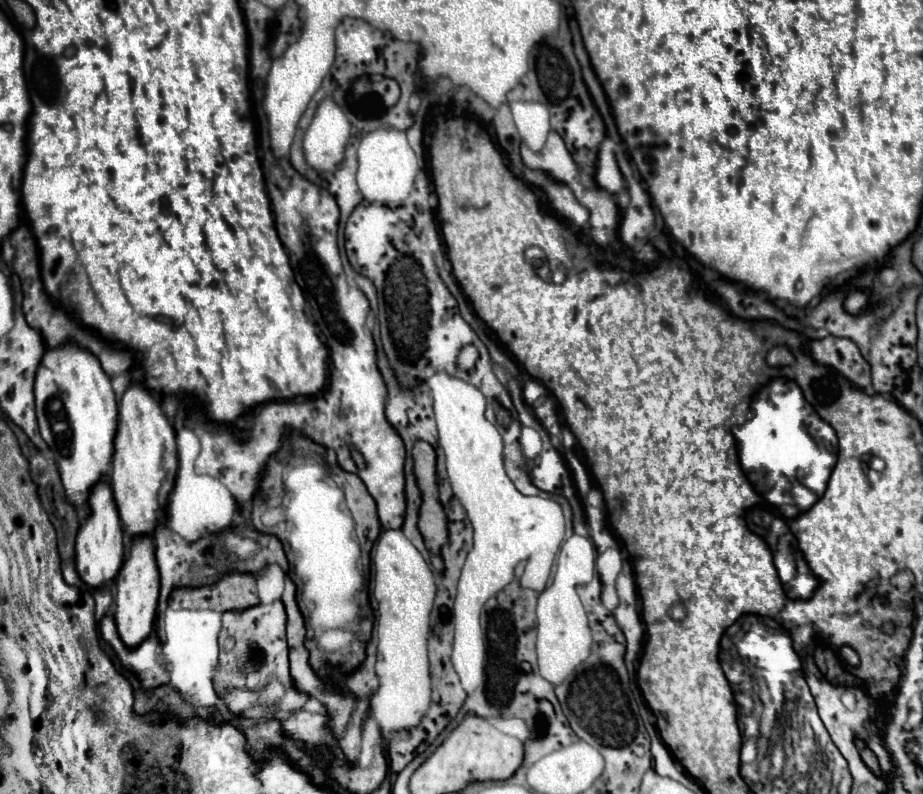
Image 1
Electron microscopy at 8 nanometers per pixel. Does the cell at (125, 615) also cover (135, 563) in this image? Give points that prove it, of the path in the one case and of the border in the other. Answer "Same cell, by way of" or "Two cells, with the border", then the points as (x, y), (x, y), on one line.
Same cell, by way of (130, 610)

